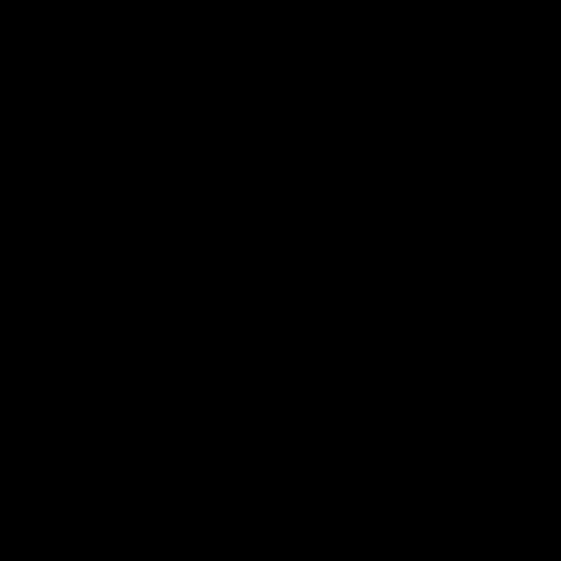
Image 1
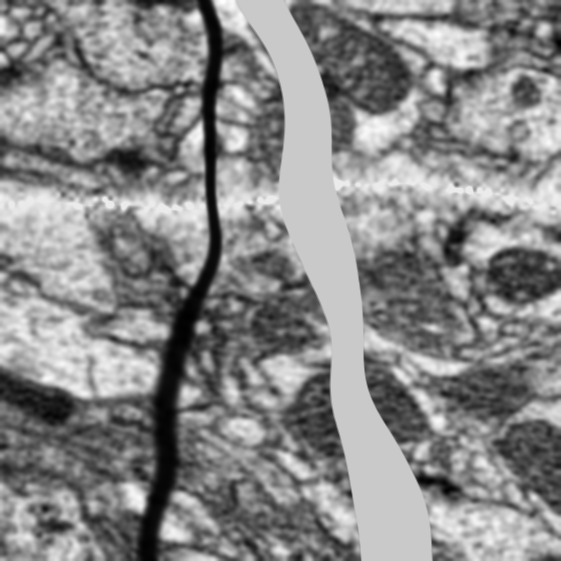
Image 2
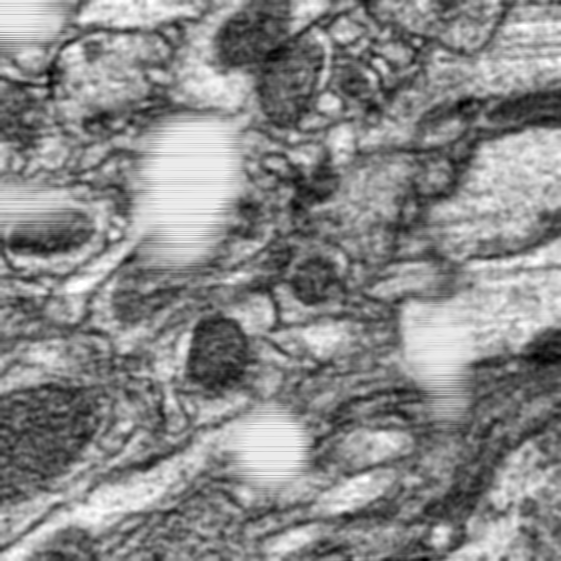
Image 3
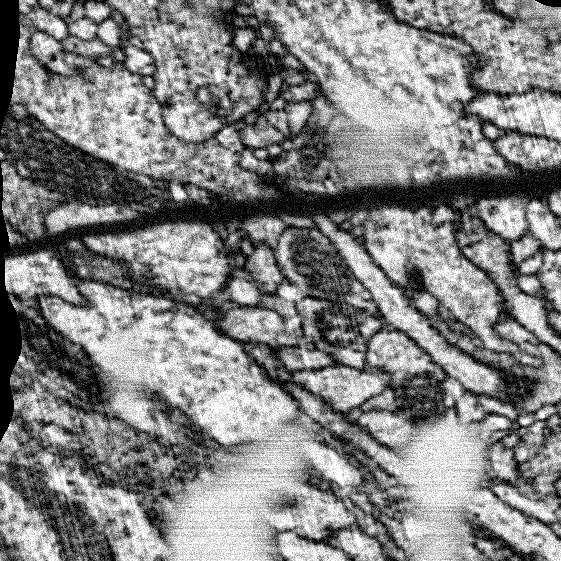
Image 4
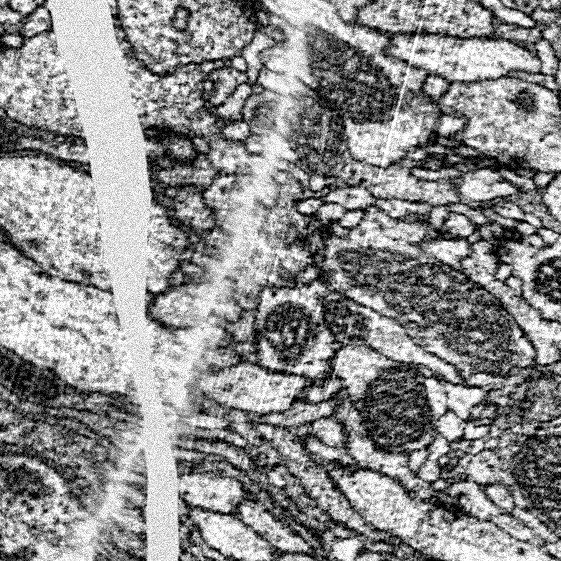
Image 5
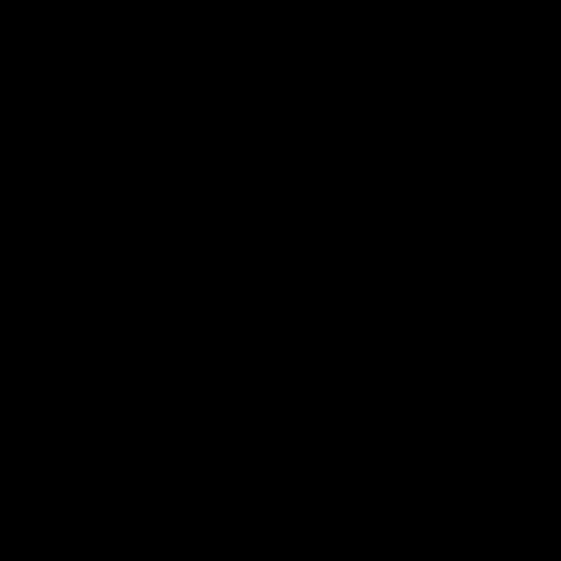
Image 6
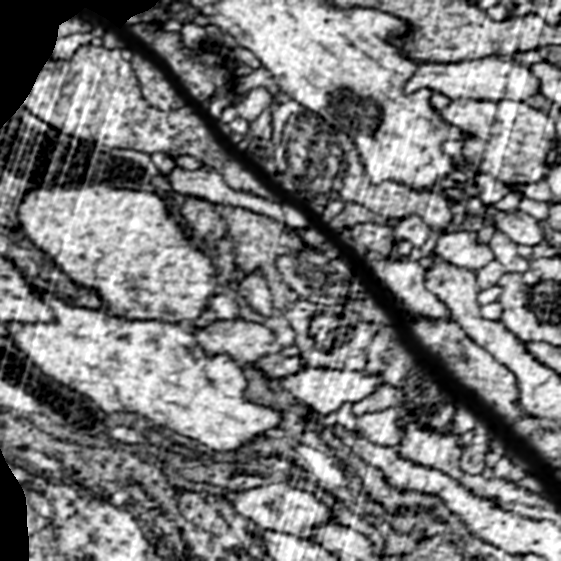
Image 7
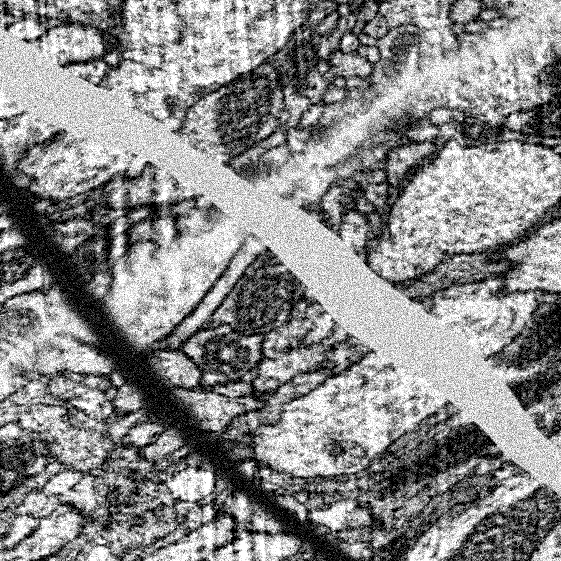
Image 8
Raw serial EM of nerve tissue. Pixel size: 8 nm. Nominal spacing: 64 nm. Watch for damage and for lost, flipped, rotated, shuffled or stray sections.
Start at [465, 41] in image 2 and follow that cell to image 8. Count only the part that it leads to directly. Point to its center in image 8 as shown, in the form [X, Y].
[65, 45]

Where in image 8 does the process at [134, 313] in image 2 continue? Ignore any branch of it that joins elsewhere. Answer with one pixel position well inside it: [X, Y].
[272, 374]

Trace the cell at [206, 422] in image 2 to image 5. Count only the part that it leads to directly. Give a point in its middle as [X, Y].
[300, 414]

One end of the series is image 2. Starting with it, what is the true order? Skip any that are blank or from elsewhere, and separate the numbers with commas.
2, 5, 3, 7, 4, 8

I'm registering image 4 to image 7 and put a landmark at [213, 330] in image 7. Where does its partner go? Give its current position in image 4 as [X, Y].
[222, 311]

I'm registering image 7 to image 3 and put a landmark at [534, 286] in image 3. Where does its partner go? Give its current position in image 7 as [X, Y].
[94, 353]

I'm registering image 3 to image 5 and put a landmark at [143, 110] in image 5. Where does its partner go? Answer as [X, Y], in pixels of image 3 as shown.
[484, 85]

